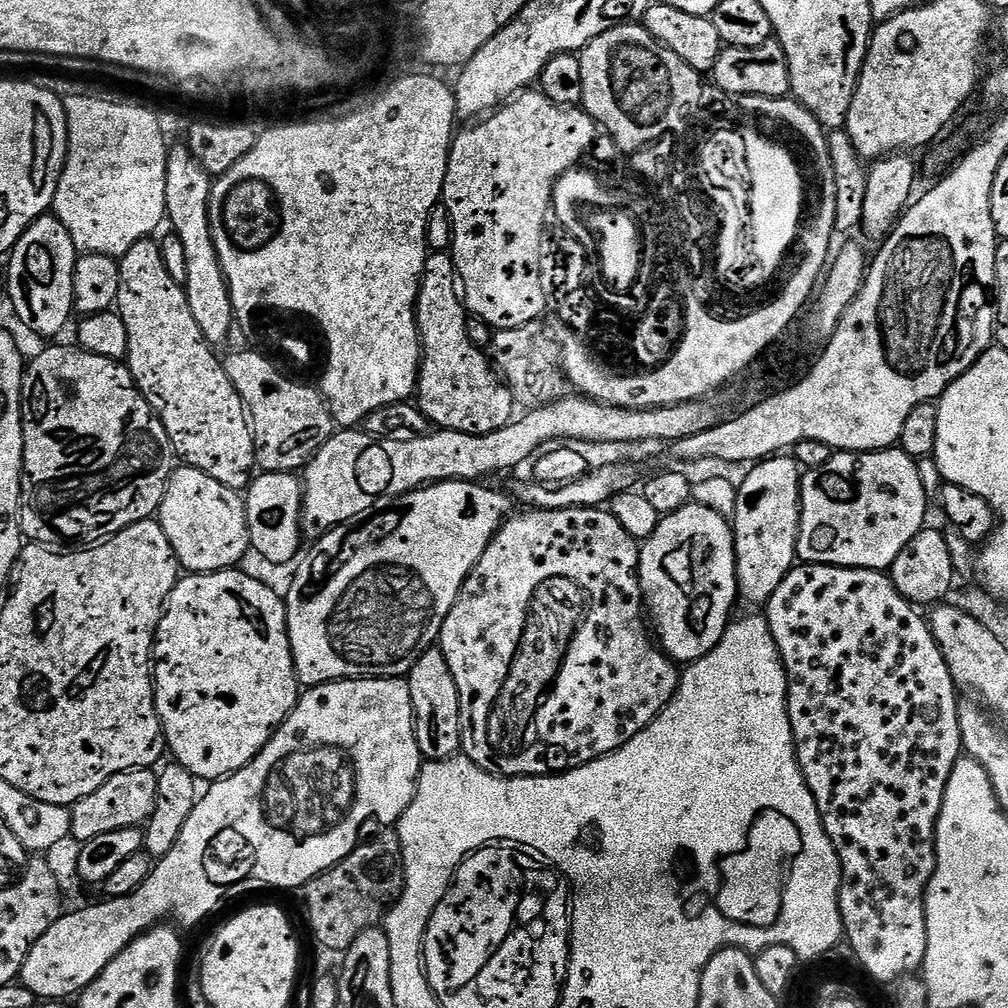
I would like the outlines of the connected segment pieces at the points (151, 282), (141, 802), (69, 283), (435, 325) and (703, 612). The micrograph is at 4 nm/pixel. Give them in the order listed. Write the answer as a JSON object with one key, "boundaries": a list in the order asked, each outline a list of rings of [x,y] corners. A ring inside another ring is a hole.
{"boundaries":[[[[149,238],[130,246],[128,253],[118,260],[120,285],[114,308],[119,312],[122,322],[126,322],[128,369],[138,390],[162,422],[172,443],[173,453],[179,459],[181,456],[184,459],[181,461],[187,467],[210,474],[210,478],[222,482],[222,486],[247,489],[258,468],[256,437],[252,435],[248,410],[238,390],[234,390],[234,382],[230,382],[221,357],[212,353],[215,352],[213,345],[209,344],[202,330],[198,330],[198,322],[194,322],[194,314],[190,314],[190,302],[184,293],[184,285],[170,278],[170,270],[166,270],[166,262],[160,253],[160,244],[154,241]]],[[[152,768],[122,770],[122,774],[114,774],[114,778],[102,782],[102,786],[94,790],[94,794],[86,794],[86,798],[71,805],[71,836],[81,845],[90,842],[90,838],[99,838],[102,834],[147,825],[154,814],[157,798],[158,775]]],[[[55,214],[36,219],[12,247],[7,257],[8,296],[16,316],[32,332],[40,336],[56,336],[74,316],[74,270],[78,253],[70,238],[70,230],[62,226]]],[[[432,252],[424,267],[420,297],[416,300],[422,359],[414,400],[429,425],[445,432],[477,436],[502,430],[512,423],[514,397],[494,371],[489,357],[474,346],[468,333],[469,319],[451,255]]],[[[695,502],[663,517],[658,530],[640,548],[640,587],[647,615],[656,623],[659,647],[673,661],[687,666],[710,654],[723,638],[733,615],[732,603],[738,600],[731,523]]]]}

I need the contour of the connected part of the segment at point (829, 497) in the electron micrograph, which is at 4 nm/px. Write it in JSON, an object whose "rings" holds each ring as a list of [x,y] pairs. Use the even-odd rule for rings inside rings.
{"rings":[[[898,446],[879,452],[833,451],[821,468],[810,468],[800,482],[800,537],[797,557],[806,564],[832,564],[835,568],[891,569],[906,542],[925,527],[930,499],[923,489],[919,466]]]}

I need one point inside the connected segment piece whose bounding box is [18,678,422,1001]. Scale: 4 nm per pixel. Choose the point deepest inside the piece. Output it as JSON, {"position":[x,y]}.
{"position":[348,751]}

